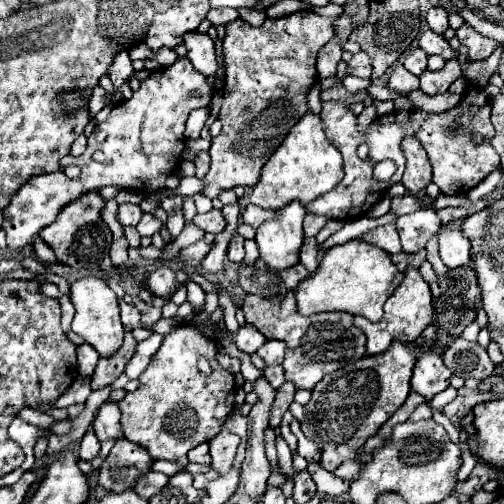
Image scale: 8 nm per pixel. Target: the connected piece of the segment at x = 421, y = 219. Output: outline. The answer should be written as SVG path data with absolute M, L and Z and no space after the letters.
M428 208L428 210L418 210L414 214L400 216L396 220L396 228L398 228L400 240L402 240L402 250L406 254L416 254L426 246L426 242L436 232L442 230L442 224L440 224L440 218L436 216L436 212L432 208Z

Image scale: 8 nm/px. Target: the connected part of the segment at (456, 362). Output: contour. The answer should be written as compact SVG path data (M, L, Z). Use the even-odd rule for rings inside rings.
M456 338L448 350L444 352L444 364L460 378L476 378L484 380L494 372L494 364L478 342L468 342L464 338Z

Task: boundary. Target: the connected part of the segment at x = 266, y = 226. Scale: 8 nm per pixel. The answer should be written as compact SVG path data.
M292 202L278 212L278 218L266 220L256 230L260 258L272 270L286 270L298 264L298 252L304 242L302 220L306 210L300 202Z

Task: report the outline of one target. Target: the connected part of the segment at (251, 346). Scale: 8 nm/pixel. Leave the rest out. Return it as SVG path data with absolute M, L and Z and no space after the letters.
M244 324L238 328L238 332L228 332L228 330L220 330L222 338L230 338L240 352L246 352L246 354L254 354L264 342L266 338L260 336L260 332L252 326L252 324Z

